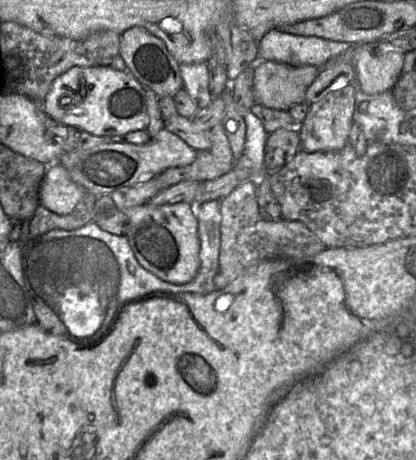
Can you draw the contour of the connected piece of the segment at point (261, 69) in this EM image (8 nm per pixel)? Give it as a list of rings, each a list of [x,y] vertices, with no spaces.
[[[257,61],[253,65],[253,92],[255,102],[268,108],[288,110],[291,106],[305,103],[305,93],[318,77],[320,69],[311,65],[290,65],[277,61]]]

